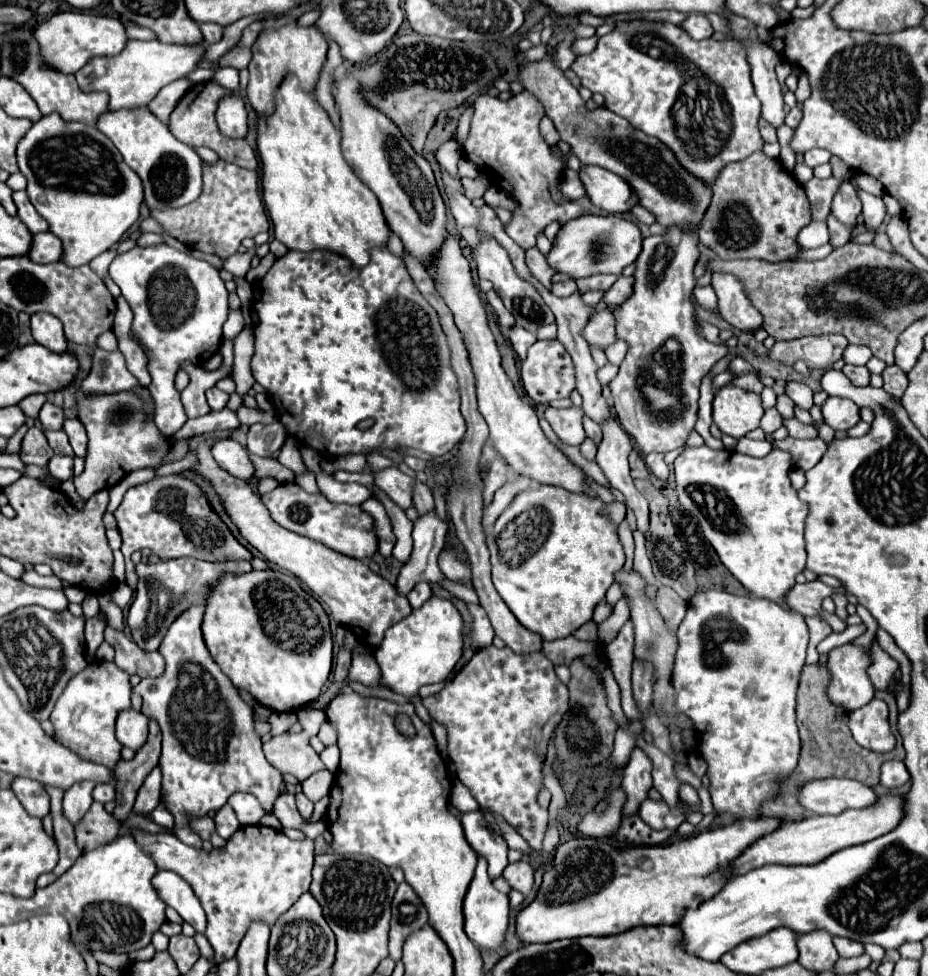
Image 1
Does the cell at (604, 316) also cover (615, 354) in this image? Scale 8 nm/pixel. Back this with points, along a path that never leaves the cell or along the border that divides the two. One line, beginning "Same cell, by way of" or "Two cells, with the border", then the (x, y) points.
Two cells, with the border (606, 346), (615, 343), (617, 340)

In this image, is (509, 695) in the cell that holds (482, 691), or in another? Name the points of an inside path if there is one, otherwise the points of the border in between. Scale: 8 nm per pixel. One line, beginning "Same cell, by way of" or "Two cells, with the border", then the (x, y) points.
Same cell, by way of (497, 684)

